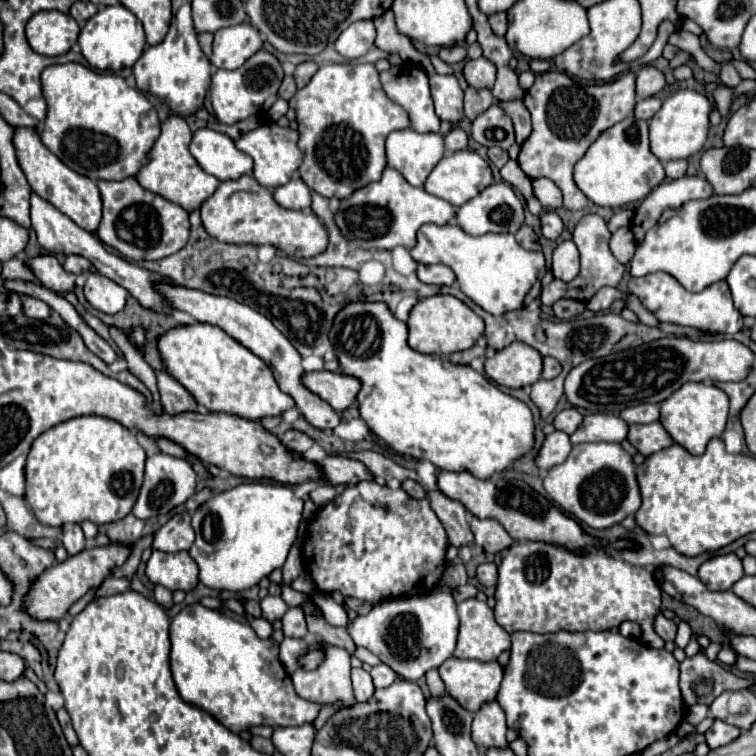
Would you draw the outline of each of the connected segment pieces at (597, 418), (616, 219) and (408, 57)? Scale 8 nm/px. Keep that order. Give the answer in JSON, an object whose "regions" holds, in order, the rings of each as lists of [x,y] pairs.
{"regions":[[[[587,414],[581,426],[569,436],[571,444],[581,442],[623,442],[627,438],[627,422],[613,414]]],[[[621,210],[619,214],[615,214],[609,222],[607,222],[607,228],[609,228],[609,232],[615,232],[617,228],[621,228],[621,226],[627,226],[627,222],[631,220],[631,216],[633,216],[633,212],[631,210]]],[[[387,10],[383,16],[375,18],[373,22],[375,22],[375,28],[377,28],[375,46],[377,46],[379,50],[389,52],[389,54],[393,54],[393,52],[399,54],[405,62],[411,62],[411,64],[423,68],[425,72],[429,72],[429,75],[435,72],[429,56],[423,54],[423,52],[419,52],[407,36],[403,36],[403,34],[397,32],[391,10]]]]}

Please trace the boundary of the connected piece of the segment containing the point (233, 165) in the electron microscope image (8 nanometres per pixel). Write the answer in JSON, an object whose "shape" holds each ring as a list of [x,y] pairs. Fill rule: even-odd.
{"shape":[[[199,128],[193,134],[189,150],[199,166],[219,180],[233,180],[243,174],[251,174],[253,160],[249,160],[245,152],[237,150],[227,134],[217,130]]]}

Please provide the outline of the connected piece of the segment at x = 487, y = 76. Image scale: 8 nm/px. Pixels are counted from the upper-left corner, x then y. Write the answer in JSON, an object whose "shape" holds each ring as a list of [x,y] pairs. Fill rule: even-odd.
{"shape":[[[487,58],[469,60],[463,68],[463,76],[473,88],[493,88],[495,84],[495,66]]]}

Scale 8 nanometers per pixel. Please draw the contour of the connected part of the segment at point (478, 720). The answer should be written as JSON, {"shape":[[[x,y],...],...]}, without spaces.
{"shape":[[[497,702],[485,704],[481,712],[473,718],[473,742],[477,744],[479,752],[485,754],[489,748],[507,748],[507,724],[505,724],[505,712]]]}

